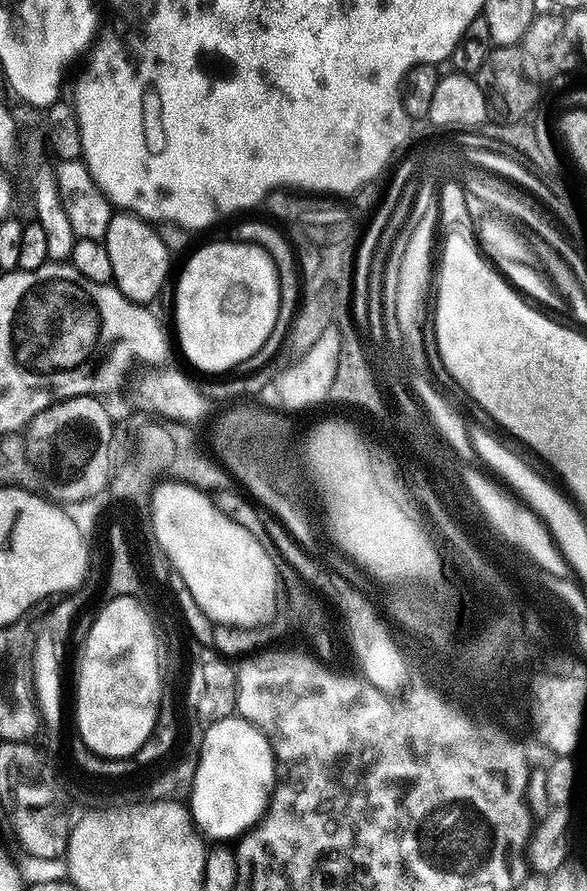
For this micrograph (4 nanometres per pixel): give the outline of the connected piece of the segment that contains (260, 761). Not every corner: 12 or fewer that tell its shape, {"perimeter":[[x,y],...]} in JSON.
{"perimeter":[[235,714],[205,727],[193,825],[232,842],[260,823],[276,755]]}

